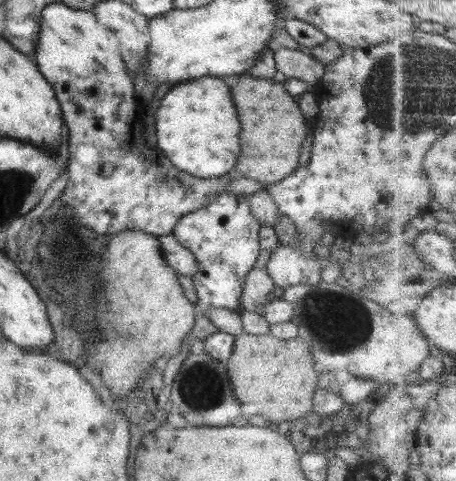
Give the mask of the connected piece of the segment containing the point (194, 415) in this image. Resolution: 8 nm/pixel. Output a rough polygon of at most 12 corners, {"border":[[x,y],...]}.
{"border":[[185,355],[168,393],[188,426],[240,415],[225,365]]}

